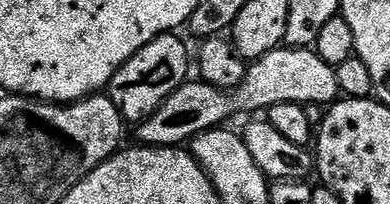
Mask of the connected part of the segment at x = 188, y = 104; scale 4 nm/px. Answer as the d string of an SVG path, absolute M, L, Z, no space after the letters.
M284 45L255 60L245 70L243 81L229 91L203 81L183 83L149 119L139 124L139 142L149 147L184 145L204 131L227 124L224 122L235 111L263 112L279 103L331 105L337 102L339 95L340 86L335 67L322 61L315 50Z

